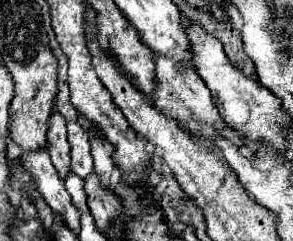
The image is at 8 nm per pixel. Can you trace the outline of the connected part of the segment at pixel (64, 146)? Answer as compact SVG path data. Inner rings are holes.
M59 111L51 113L47 147L49 147L51 161L53 161L59 177L63 179L69 173L69 141L67 141L67 121Z

